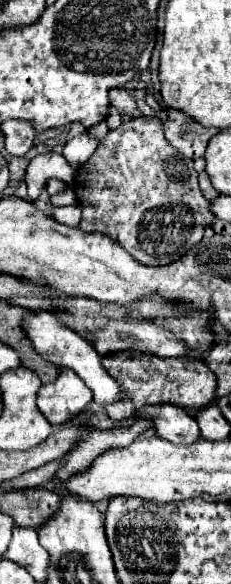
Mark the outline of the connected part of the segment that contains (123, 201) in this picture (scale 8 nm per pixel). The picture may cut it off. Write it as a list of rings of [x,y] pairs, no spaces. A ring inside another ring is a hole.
[[[134,117],[126,123],[122,123],[118,129],[114,131],[108,131],[106,139],[98,145],[98,149],[94,151],[94,155],[78,169],[76,173],[76,179],[74,179],[74,191],[78,195],[78,203],[82,207],[82,221],[80,221],[80,229],[82,231],[102,231],[106,235],[110,235],[116,243],[120,243],[138,263],[142,265],[170,265],[174,261],[178,261],[188,249],[192,249],[204,235],[204,229],[210,225],[210,221],[214,219],[214,215],[210,213],[208,209],[208,201],[204,199],[200,187],[198,187],[198,173],[194,171],[194,165],[192,165],[192,159],[180,155],[164,137],[164,129],[162,129],[162,121],[158,117]]]

